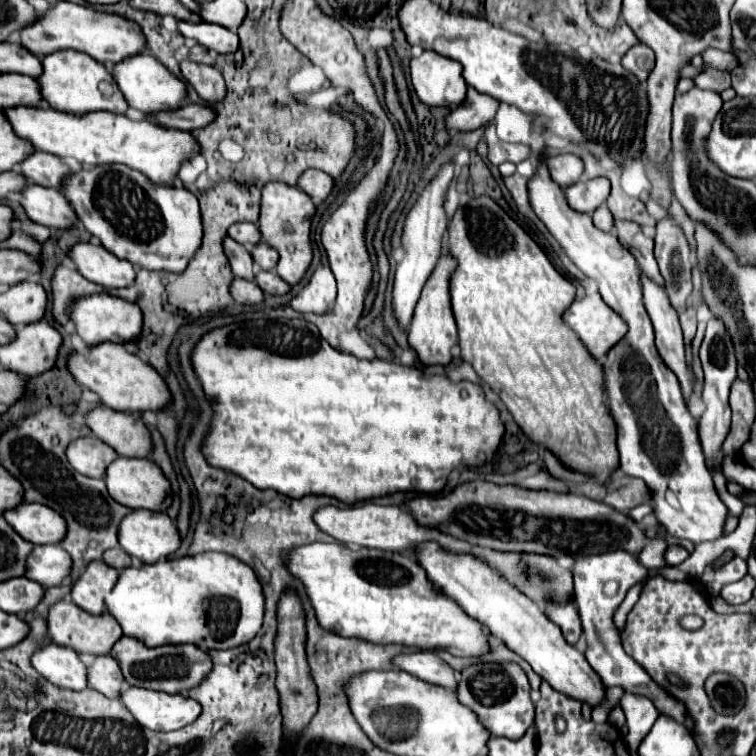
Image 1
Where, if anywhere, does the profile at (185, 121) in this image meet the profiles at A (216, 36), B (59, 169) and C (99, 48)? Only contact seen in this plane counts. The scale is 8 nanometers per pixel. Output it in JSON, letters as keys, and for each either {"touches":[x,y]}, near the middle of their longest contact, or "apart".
{"A":"apart","B":"apart","C":"apart"}

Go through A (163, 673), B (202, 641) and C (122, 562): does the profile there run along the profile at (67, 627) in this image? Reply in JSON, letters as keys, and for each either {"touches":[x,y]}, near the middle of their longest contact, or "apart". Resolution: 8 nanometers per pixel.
{"A":{"touches":[114,644]},"B":{"touches":[117,621]},"C":"apart"}

